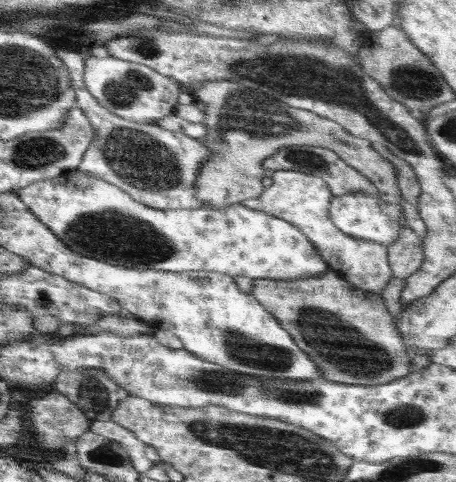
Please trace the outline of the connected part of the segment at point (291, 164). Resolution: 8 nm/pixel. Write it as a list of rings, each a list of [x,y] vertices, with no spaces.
[[[290,146],[282,148],[275,153],[275,156],[269,157],[263,161],[263,169],[272,169],[273,171],[295,170],[309,175],[317,176],[323,179],[329,187],[332,195],[341,197],[343,195],[355,195],[355,193],[365,193],[365,195],[378,195],[378,189],[372,181],[369,181],[363,173],[353,169],[341,160],[333,151],[314,146]]]

